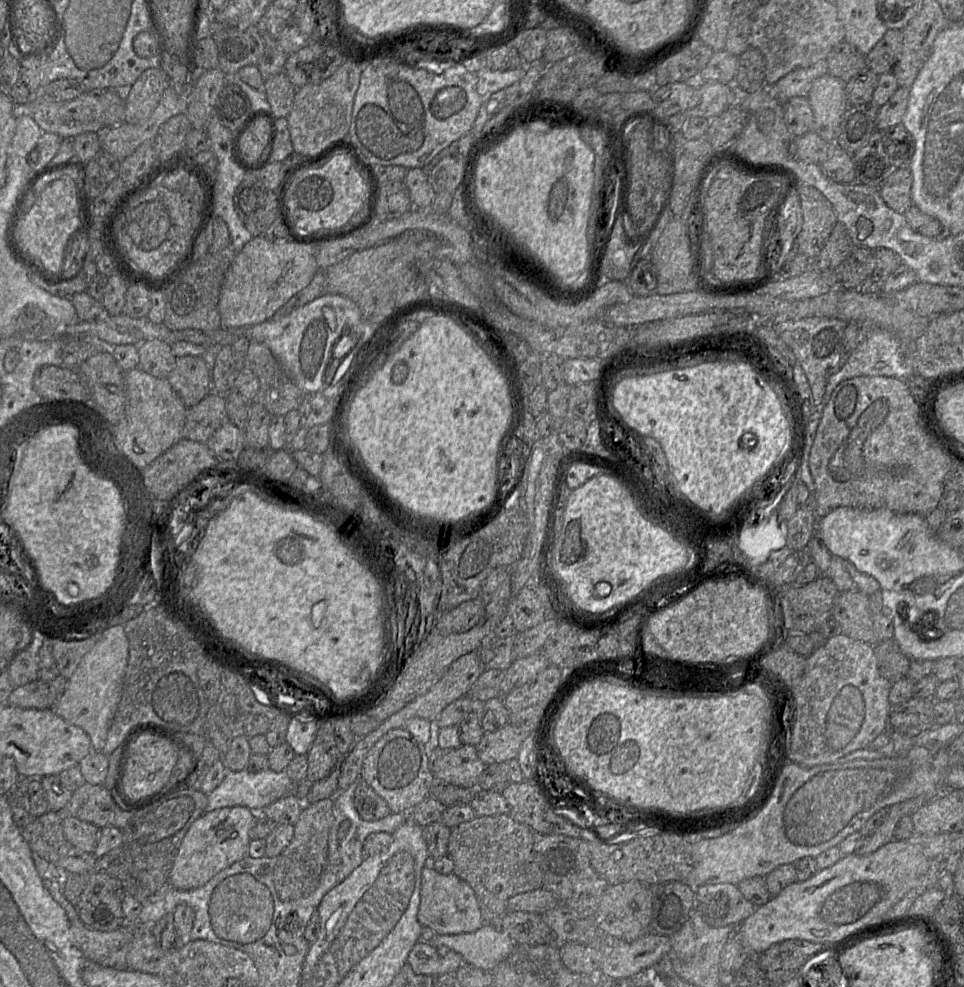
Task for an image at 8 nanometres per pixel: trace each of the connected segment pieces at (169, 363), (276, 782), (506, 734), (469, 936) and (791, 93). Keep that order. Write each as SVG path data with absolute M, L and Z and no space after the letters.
M149 339L140 343L138 354L138 367L158 378L167 378L176 364L171 344L159 339Z
M267 768L260 772L249 772L246 769L240 771L228 771L223 781L207 795L208 803L206 811L213 811L223 807L245 806L255 812L259 812L287 793L292 792L293 783L298 782L293 782L285 770L276 772Z
M510 724L484 733L476 746L478 756L485 765L507 763L517 757L525 735L529 734L520 733Z
M486 923L470 933L435 934L430 943L435 947L447 946L460 954L463 962L488 971L493 971L516 946L501 929Z
M820 60L804 68L796 68L768 87L772 96L781 103L793 97L807 97L813 80L828 73L827 61Z

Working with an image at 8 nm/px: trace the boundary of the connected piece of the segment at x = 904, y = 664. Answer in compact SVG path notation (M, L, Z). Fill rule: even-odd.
M894 638L877 642L873 646L878 670L883 678L894 684L906 677L911 659L901 651Z

